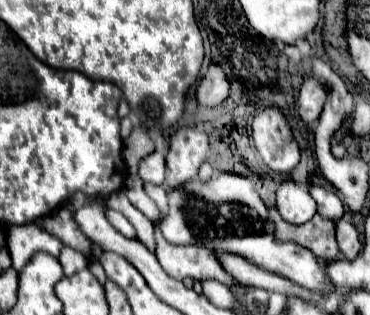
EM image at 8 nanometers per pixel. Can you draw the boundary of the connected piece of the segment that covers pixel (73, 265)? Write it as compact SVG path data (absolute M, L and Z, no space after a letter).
M64 248L58 259L66 276L71 276L72 272L78 272L82 268L86 268L86 260L82 258L82 254L76 254L70 248Z

